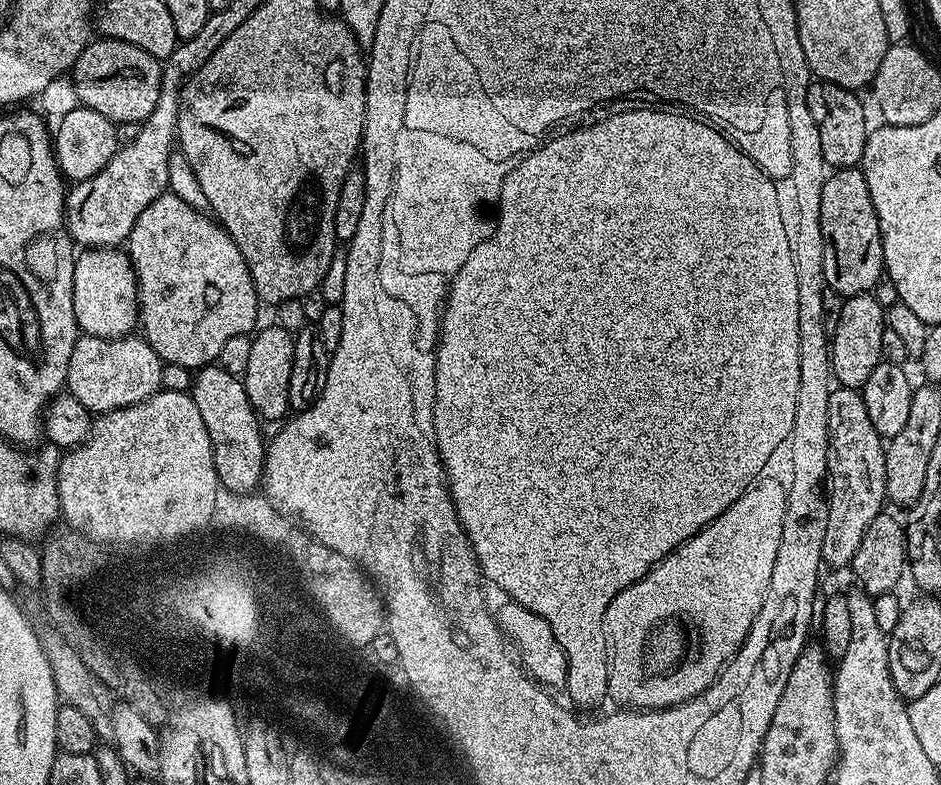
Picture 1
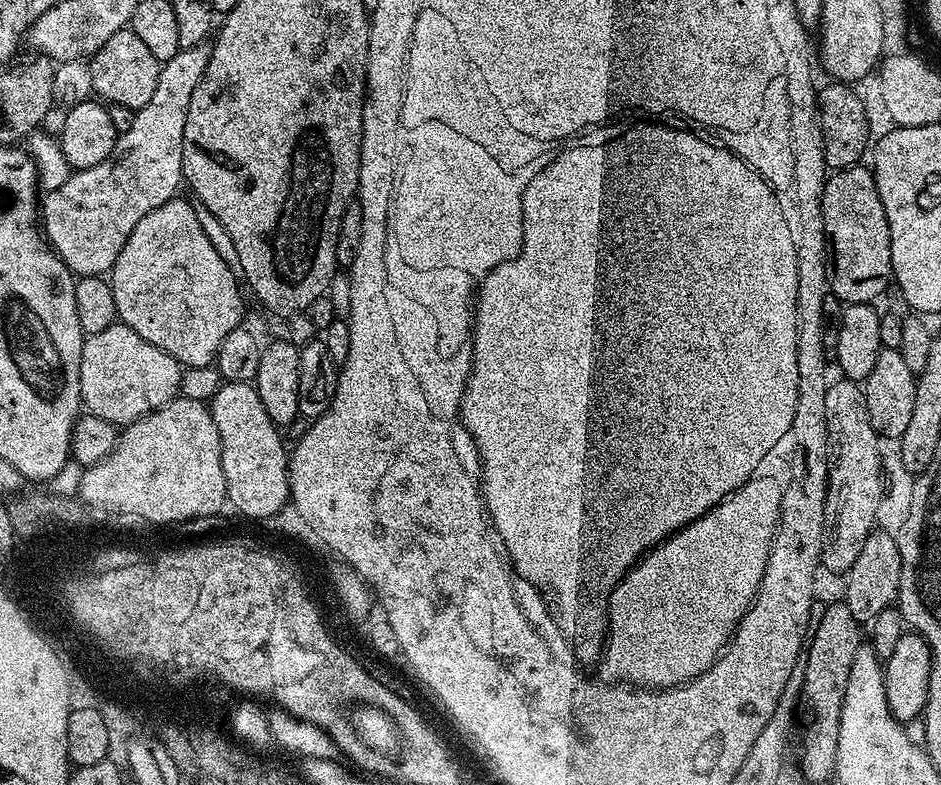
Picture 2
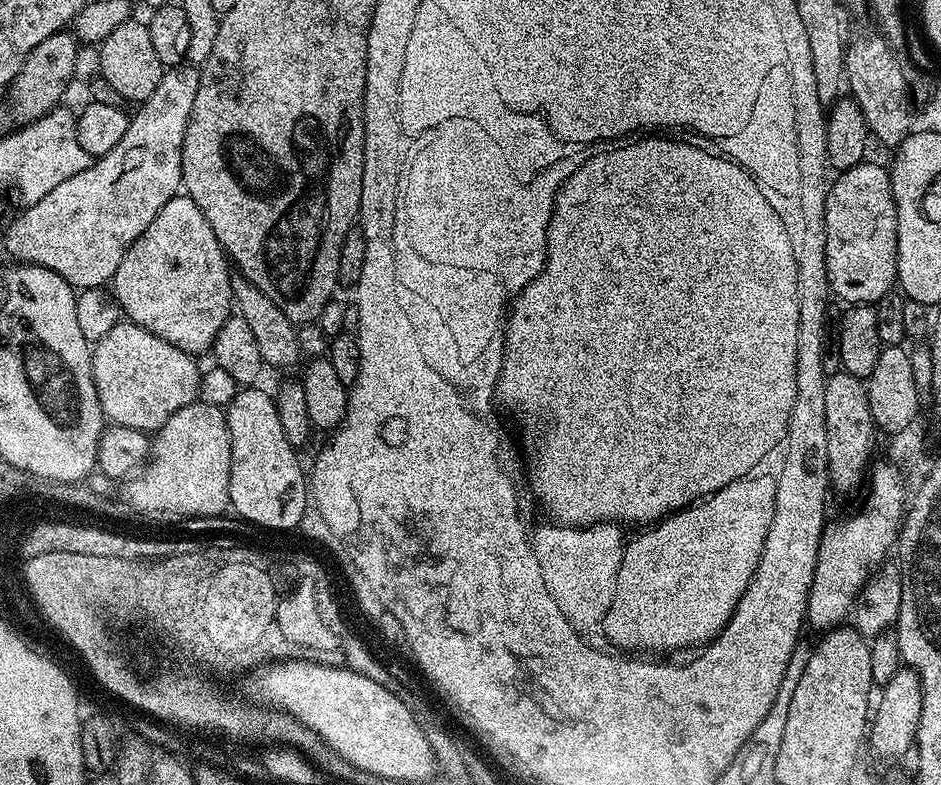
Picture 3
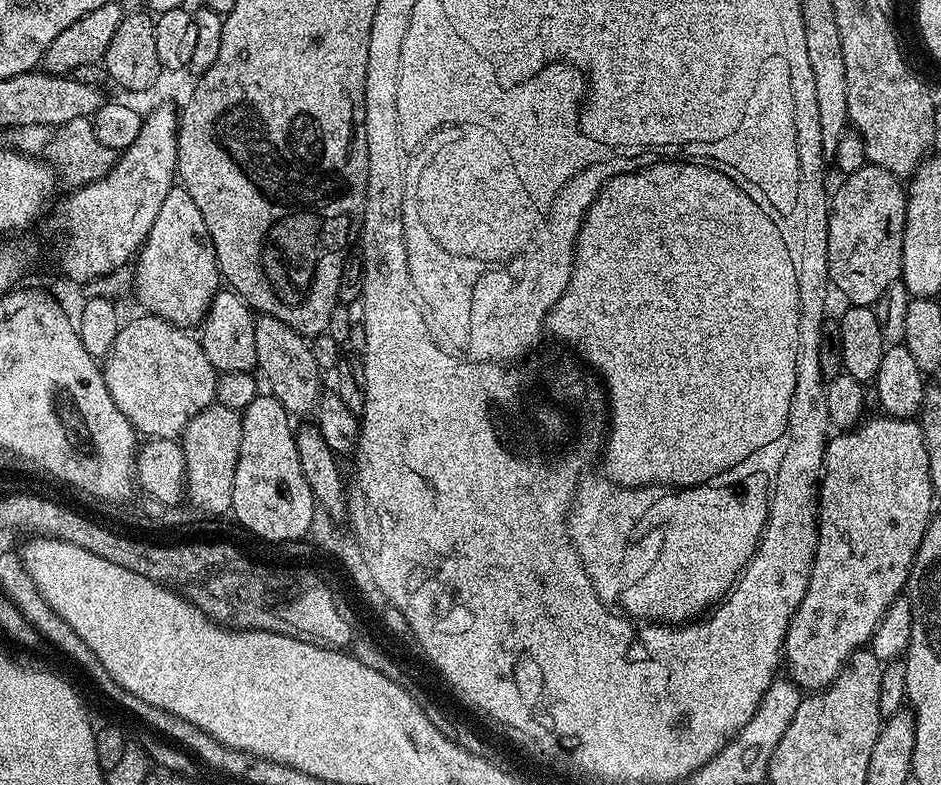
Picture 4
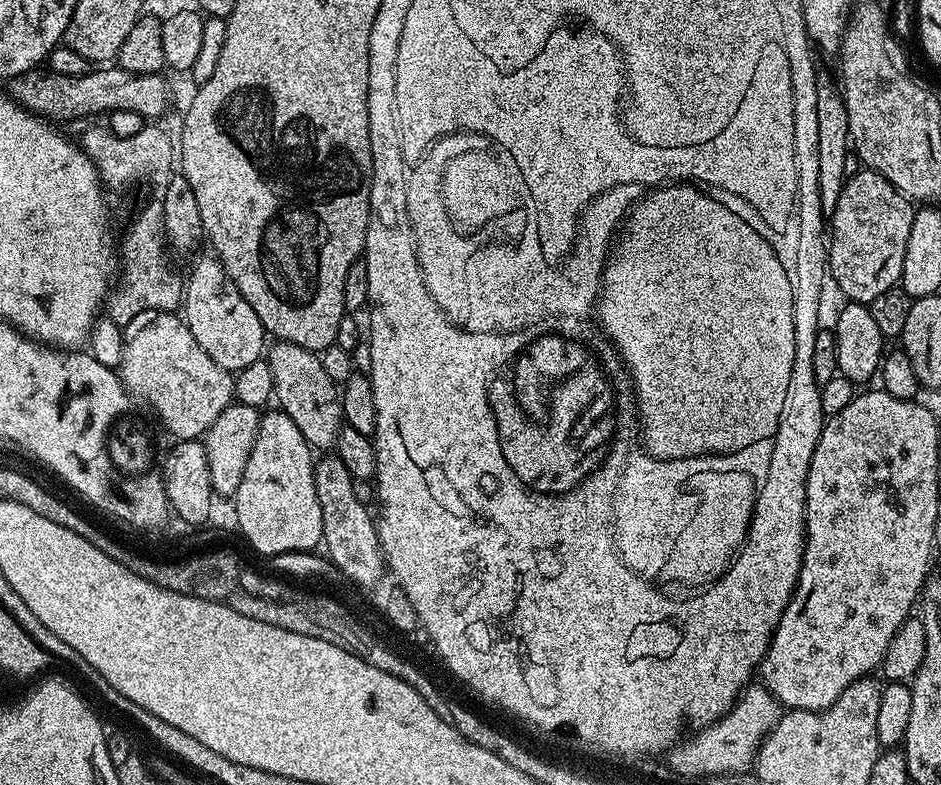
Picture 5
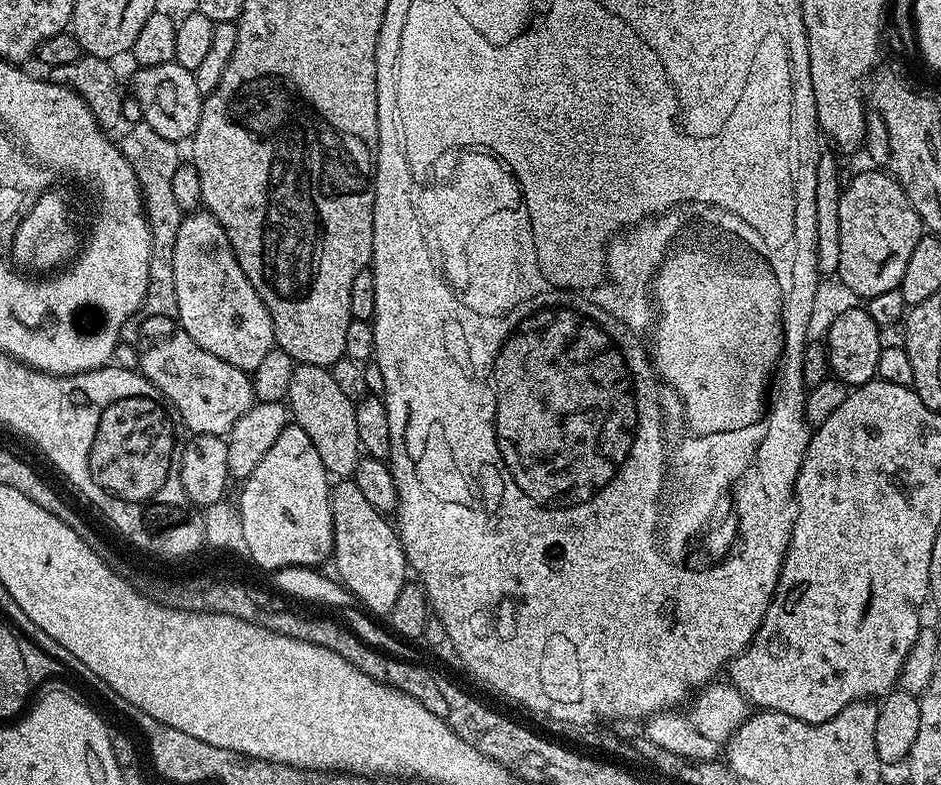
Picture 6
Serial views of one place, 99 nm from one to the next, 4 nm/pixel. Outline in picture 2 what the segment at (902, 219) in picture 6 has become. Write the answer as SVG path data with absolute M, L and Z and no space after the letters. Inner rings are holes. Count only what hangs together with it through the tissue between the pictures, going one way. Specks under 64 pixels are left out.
M853 166L833 171L820 196L824 239L828 245L828 286L845 305L872 304L893 283L890 226L871 167Z

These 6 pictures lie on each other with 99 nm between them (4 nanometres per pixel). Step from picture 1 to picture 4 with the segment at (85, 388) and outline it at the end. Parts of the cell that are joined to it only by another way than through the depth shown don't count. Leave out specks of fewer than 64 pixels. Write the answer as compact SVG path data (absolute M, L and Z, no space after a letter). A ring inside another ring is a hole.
M140 314L137 320L132 320L121 327L118 338L114 338L114 346L109 350L107 356L102 360L102 371L104 381L106 382L106 390L110 390L110 398L114 402L114 406L118 406L118 410L122 410L122 414L126 414L126 418L132 423L132 427L136 429L141 437L151 438L153 440L175 440L183 437L184 428L198 414L202 414L202 410L206 410L213 404L216 398L216 367L210 362L210 358L206 358L204 347L200 345L199 339L193 335L191 331L182 329L176 324L166 322L160 316L151 314Z

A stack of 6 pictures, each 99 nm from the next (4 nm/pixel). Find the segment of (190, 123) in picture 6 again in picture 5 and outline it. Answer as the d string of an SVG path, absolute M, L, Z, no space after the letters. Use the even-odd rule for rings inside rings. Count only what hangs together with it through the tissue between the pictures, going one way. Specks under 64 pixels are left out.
M100 66L85 76L63 76L47 70L33 70L16 77L10 84L10 95L27 112L35 112L52 122L80 120L99 112L111 114L118 110L134 110L134 114L151 118L168 108L168 84L163 75L130 74L119 66Z

